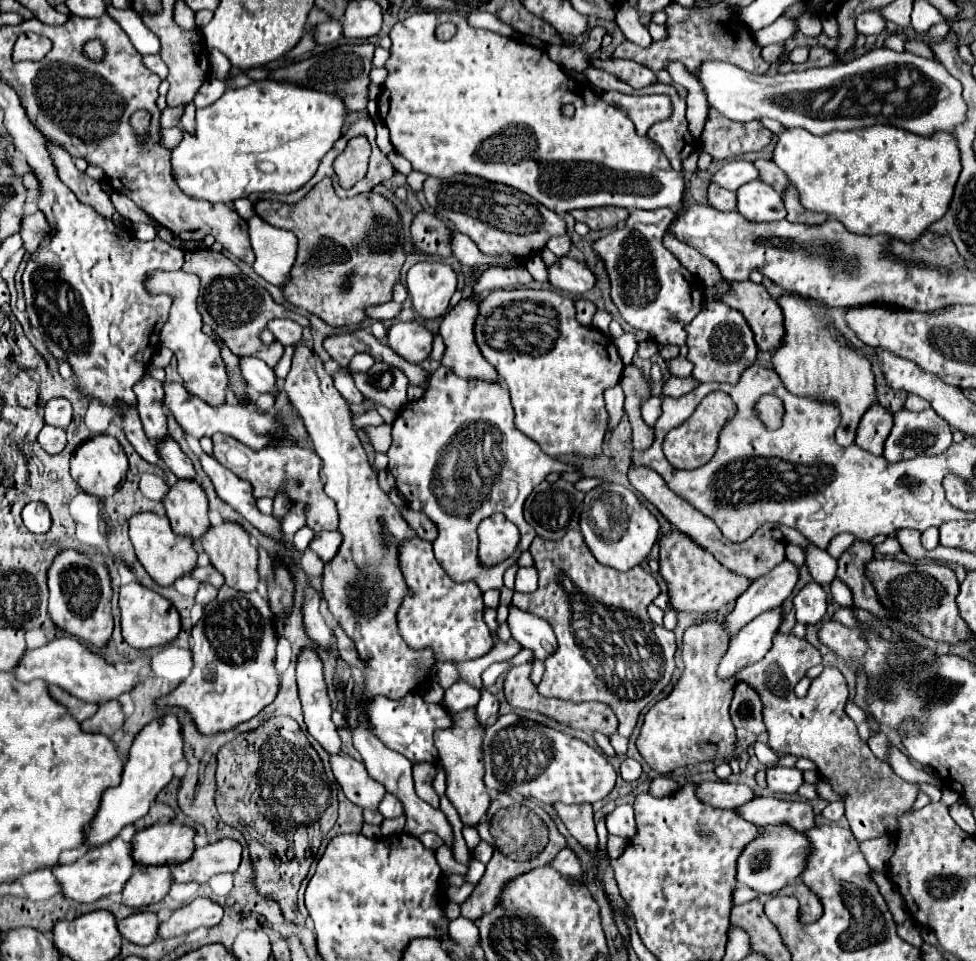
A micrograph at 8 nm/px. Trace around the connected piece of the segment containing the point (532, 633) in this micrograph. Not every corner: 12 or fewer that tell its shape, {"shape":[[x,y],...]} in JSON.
{"shape":[[511,606],[507,622],[521,648],[535,660],[557,650],[543,618]]}

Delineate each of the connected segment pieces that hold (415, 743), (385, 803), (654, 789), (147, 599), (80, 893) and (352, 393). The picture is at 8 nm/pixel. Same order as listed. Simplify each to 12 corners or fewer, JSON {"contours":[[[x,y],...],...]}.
{"contours":[[[417,692],[377,696],[371,728],[413,764],[439,762],[451,712]],[[385,794],[379,812],[385,818],[403,814],[401,802],[393,794]],[[659,776],[649,792],[655,796],[673,794],[679,784],[673,778]],[[119,588],[123,638],[137,650],[171,644],[179,614],[157,592]],[[115,838],[55,866],[61,894],[91,904],[121,892],[131,844]],[[345,368],[333,372],[335,388],[349,404],[361,404],[363,394],[355,388]]]}

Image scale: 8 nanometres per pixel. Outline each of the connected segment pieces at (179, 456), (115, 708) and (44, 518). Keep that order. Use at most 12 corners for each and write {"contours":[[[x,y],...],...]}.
{"contours":[[[175,440],[157,452],[179,480],[195,480],[195,468]],[[117,700],[99,704],[83,732],[113,736],[125,722]],[[41,502],[23,508],[23,524],[33,534],[51,528],[51,516]]]}

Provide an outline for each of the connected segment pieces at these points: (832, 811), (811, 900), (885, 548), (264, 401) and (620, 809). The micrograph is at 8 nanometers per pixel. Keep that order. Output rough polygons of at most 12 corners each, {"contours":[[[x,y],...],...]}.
{"contours":[[[829,802],[823,816],[839,820],[845,814],[843,802]],[[803,882],[779,894],[799,900],[799,920],[809,924],[823,916],[819,898]],[[885,538],[875,544],[877,554],[895,554],[903,552],[901,544],[895,538]],[[259,395],[255,405],[259,412],[268,414],[274,410],[273,395]],[[631,804],[617,806],[607,816],[609,834],[635,836]]]}

